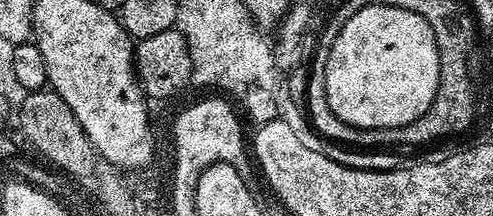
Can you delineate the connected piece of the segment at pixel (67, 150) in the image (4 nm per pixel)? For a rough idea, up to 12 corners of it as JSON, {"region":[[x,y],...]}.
{"region":[[46,87],[21,101],[20,136],[72,175],[95,150],[67,103]]}

